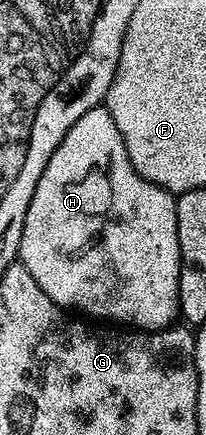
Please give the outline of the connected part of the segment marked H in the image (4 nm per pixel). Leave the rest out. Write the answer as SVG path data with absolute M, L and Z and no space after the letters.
M107 105L95 106L90 108L90 112L82 112L82 116L74 120L74 128L70 128L62 144L58 144L54 156L50 156L38 180L38 188L34 188L30 208L26 208L26 220L22 224L18 261L26 268L26 272L30 272L30 276L34 276L38 288L42 288L42 292L46 292L46 296L50 296L50 300L54 300L54 304L58 304L65 311L79 312L81 315L89 314L89 316L84 316L99 320L104 324L119 324L121 327L131 328L136 332L167 330L177 321L180 312L180 245L178 244L176 200L177 195L163 190L158 184L146 180L136 171L134 164L130 164L130 156L126 152L124 134L118 132L118 124L114 124Z

